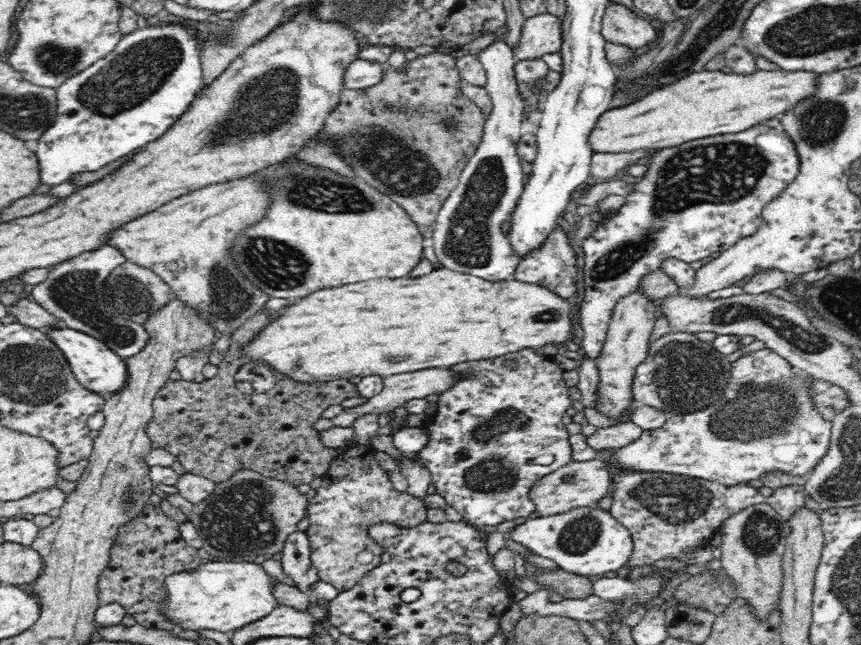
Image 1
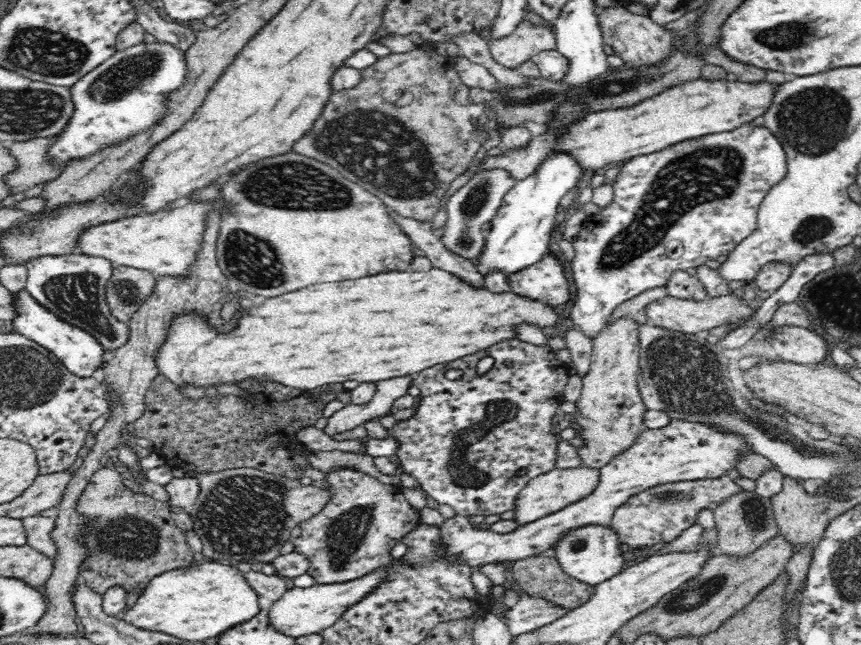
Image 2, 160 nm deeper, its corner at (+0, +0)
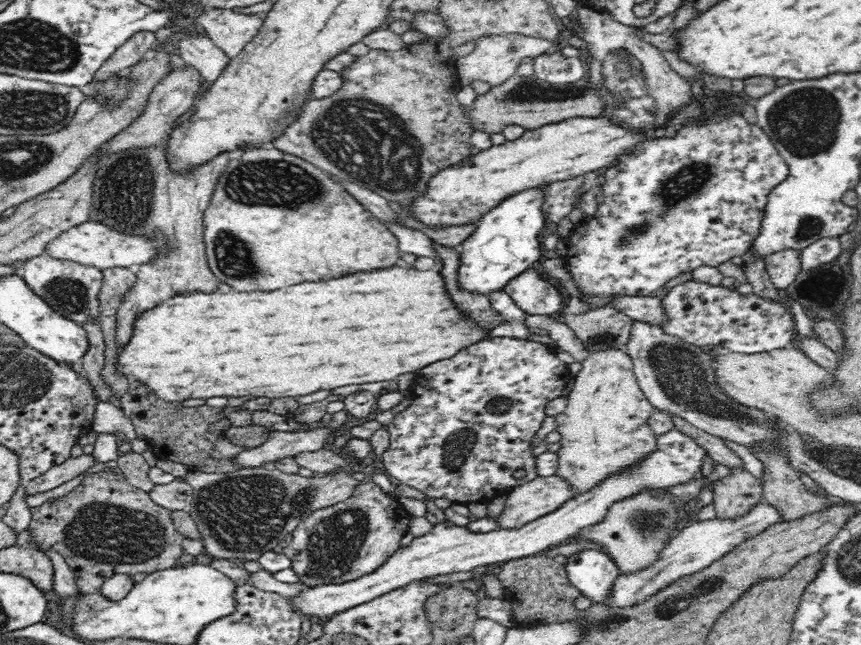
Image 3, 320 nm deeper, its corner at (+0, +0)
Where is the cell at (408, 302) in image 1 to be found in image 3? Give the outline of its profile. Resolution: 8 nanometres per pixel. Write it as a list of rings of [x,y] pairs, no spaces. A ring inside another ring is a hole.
[[[393,266],[392,270],[372,270],[364,274],[352,274],[344,278],[324,280],[324,282],[304,282],[296,286],[286,286],[284,290],[274,292],[232,292],[232,294],[192,294],[179,293],[173,298],[162,302],[152,309],[144,310],[136,314],[136,320],[132,324],[132,338],[130,342],[118,352],[116,371],[124,375],[127,380],[140,380],[144,387],[148,387],[152,393],[166,402],[181,403],[188,398],[207,399],[212,396],[268,396],[271,399],[282,397],[306,396],[314,394],[318,390],[334,390],[348,384],[366,384],[366,382],[382,382],[382,380],[396,380],[404,372],[414,373],[426,366],[454,357],[458,350],[477,343],[484,338],[488,331],[480,329],[474,321],[468,321],[460,314],[460,310],[454,308],[452,300],[446,294],[444,288],[445,277],[436,270],[422,271],[416,268],[400,268]]]

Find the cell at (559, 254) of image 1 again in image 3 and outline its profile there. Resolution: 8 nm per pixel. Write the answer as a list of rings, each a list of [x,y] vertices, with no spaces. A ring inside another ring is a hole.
[[[536,267],[513,278],[503,292],[527,315],[551,316],[561,313],[563,309],[562,294],[538,272]]]

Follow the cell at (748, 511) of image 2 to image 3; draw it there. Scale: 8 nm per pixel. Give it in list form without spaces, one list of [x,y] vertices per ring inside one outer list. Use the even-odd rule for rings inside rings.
[[[732,466],[729,474],[716,480],[713,484],[713,502],[718,518],[734,518],[748,513],[751,507],[763,501],[763,490],[760,479],[754,477],[742,466]]]

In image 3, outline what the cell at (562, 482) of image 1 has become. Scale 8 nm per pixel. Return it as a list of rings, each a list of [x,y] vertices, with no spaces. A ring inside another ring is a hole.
[[[556,475],[536,477],[506,493],[504,510],[494,518],[500,529],[519,529],[560,509],[575,497],[566,479]]]

